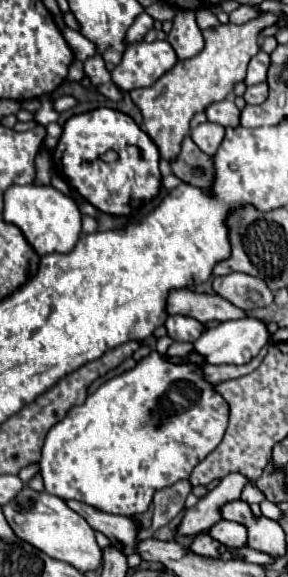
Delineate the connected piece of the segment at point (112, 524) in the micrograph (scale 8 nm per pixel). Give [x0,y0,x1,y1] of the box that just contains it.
[65,501,137,555]

